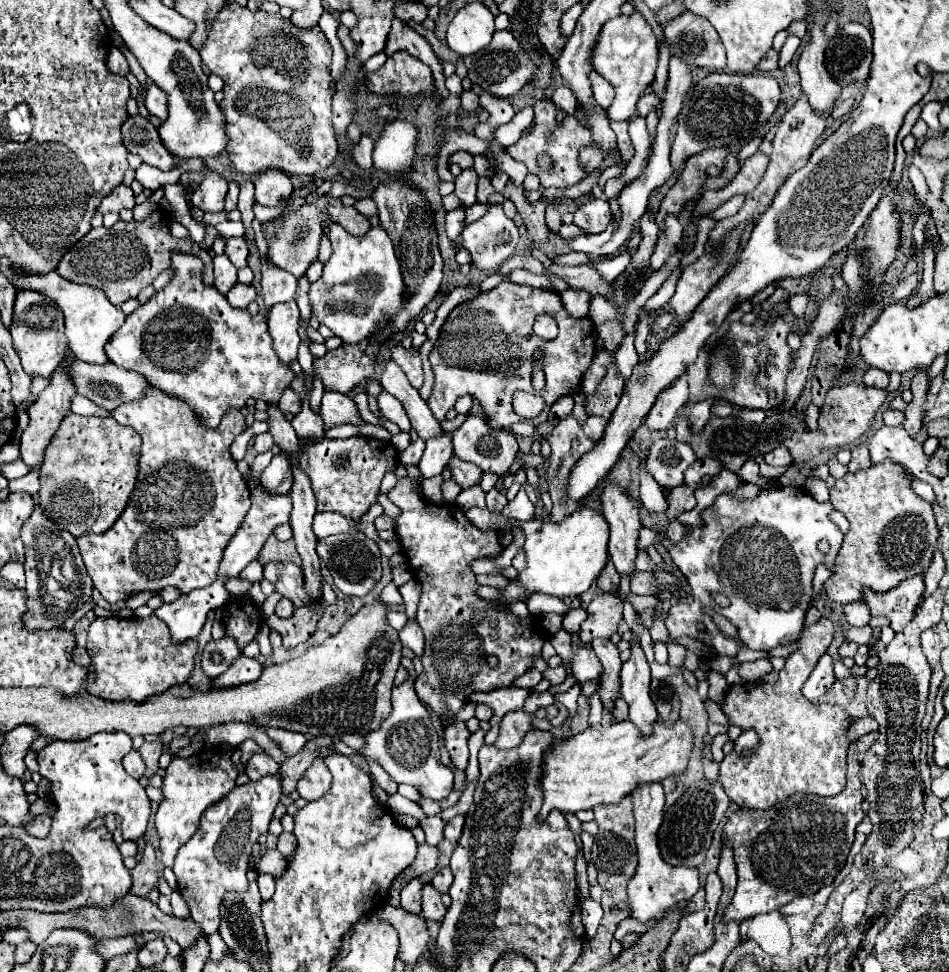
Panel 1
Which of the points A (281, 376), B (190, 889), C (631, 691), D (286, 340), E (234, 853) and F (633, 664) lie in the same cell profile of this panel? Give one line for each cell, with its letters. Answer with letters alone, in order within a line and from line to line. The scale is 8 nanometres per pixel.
A
B E
C F
D

